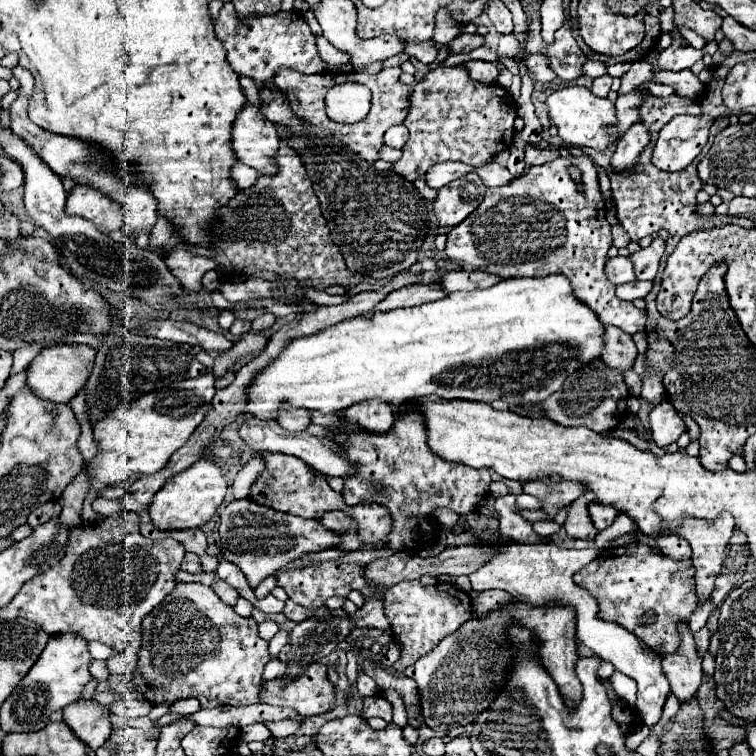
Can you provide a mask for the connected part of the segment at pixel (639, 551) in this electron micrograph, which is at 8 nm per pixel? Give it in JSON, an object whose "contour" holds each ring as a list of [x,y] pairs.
{"contour":[[[642,543],[610,547],[592,563],[582,567],[574,581],[588,589],[600,605],[600,617],[620,623],[636,633],[658,655],[670,655],[678,649],[678,623],[688,623],[698,607],[694,593],[694,565],[690,559],[672,559]]]}

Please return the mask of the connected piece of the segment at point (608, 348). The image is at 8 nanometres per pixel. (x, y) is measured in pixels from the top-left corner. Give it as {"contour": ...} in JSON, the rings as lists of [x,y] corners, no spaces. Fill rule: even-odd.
{"contour":[[[606,327],[604,335],[604,351],[602,351],[602,361],[618,371],[624,371],[634,365],[638,351],[632,341],[632,335],[624,333],[618,327]]]}

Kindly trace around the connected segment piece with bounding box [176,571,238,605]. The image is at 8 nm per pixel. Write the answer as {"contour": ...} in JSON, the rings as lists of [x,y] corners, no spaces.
{"contour":[[[178,571],[176,573],[176,579],[180,581],[196,581],[196,583],[204,583],[204,585],[210,585],[214,589],[214,593],[228,605],[234,605],[236,599],[238,599],[238,591],[234,587],[230,587],[226,581],[222,581],[216,573],[200,573],[200,575],[192,575],[192,573],[184,573],[184,571]]]}

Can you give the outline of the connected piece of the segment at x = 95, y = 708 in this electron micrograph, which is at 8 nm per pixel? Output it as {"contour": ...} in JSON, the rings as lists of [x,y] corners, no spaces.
{"contour":[[[78,699],[64,707],[64,721],[88,747],[98,749],[110,737],[110,709],[96,699]]]}

